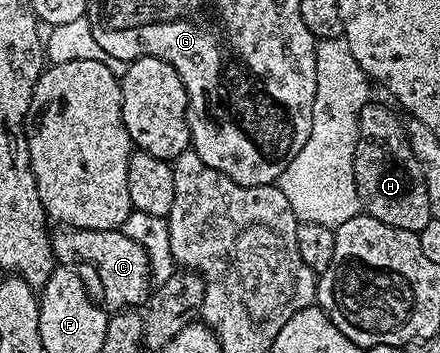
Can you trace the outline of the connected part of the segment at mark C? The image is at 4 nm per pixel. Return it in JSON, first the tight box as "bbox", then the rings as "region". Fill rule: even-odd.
{"bbox":[52,226,152,310],"region":[[[62,226],[53,233],[52,239],[55,261],[66,262],[69,261],[66,260],[69,256],[75,256],[76,259],[87,260],[92,267],[98,268],[98,280],[102,283],[103,297],[101,296],[101,299],[111,309],[134,310],[149,301],[152,295],[150,259],[139,244],[132,242],[132,238],[128,238],[126,232],[116,228],[84,230],[83,228],[73,229]]]}

